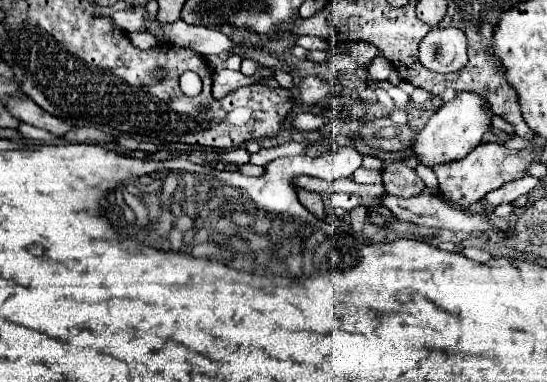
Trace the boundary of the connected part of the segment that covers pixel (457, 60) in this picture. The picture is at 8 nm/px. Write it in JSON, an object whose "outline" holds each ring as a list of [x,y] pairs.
{"outline":[[[432,27],[420,43],[420,59],[432,71],[458,71],[466,67],[466,35],[456,27]]]}

